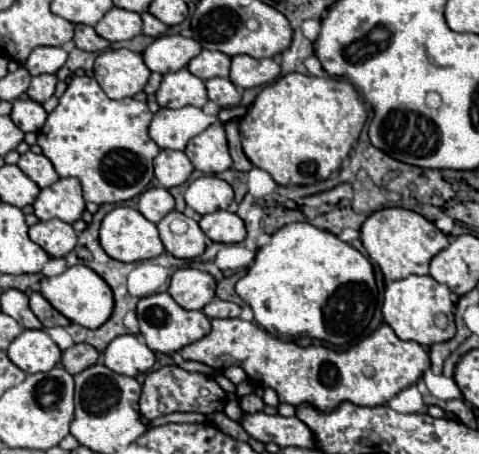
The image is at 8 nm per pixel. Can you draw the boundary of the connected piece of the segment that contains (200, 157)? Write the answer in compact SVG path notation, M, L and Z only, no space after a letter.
M220 122L208 126L202 134L194 136L184 152L194 168L206 174L220 174L232 166L226 132Z

